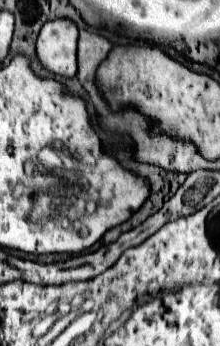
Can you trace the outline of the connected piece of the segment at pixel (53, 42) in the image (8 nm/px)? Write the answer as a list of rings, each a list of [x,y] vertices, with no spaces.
[[[56,18],[42,26],[36,52],[40,62],[60,76],[76,74],[76,46],[78,46],[78,26],[72,20]]]

